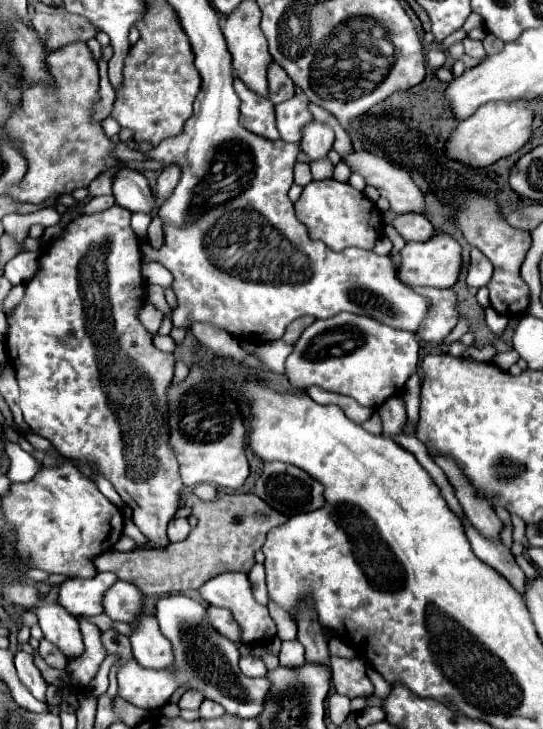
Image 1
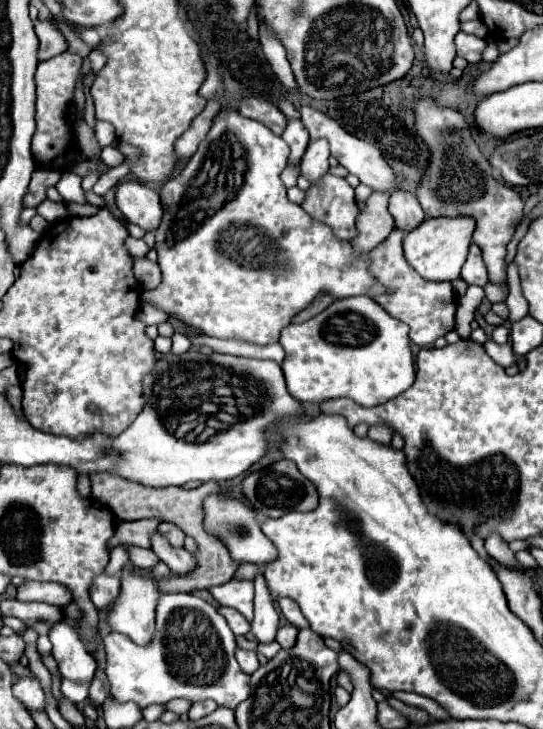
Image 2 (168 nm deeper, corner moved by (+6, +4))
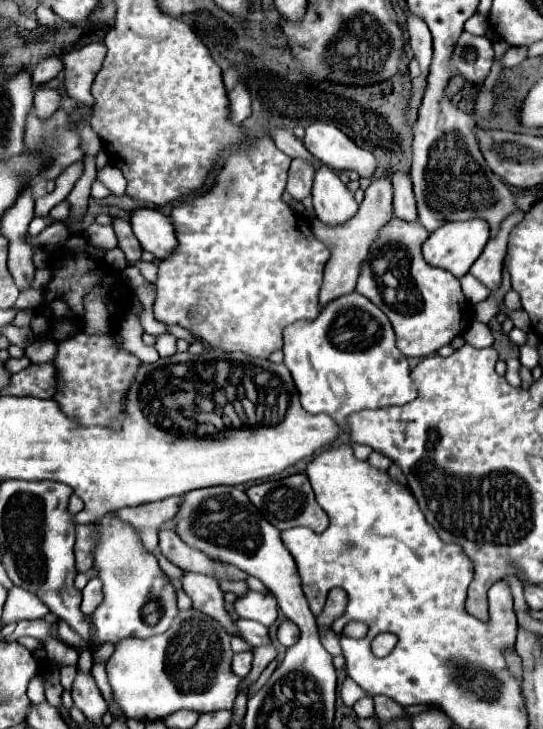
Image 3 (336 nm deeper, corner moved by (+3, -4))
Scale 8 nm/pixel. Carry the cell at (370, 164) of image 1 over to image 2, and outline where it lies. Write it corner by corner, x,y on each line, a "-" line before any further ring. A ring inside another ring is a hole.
302,106
302,108
300,108
300,114
302,114
300,120
302,120
304,128
306,128
308,134
310,134
310,140
326,138
328,144
330,144
332,156
340,162
340,166
348,168
350,174
358,176
362,184
370,186
372,190
388,190
388,192
392,192
392,190
398,188
396,182
394,182
394,172
392,172
390,166
386,164
386,160
384,160
382,152
378,152
378,148
374,148
372,144
366,144
364,140
358,140
356,136
350,136
336,120
332,120
330,116
326,116
326,114
322,114
322,112
310,108
310,106

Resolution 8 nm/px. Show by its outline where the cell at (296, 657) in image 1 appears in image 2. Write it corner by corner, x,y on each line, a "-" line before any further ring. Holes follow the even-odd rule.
286,624
286,626
278,628
276,642
278,642
282,648
290,648
290,646
294,646
294,642
296,642
296,634
298,634
298,628
292,626
292,624

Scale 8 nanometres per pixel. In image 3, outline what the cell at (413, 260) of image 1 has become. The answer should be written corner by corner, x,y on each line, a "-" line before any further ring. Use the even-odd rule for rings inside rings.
467,220
467,222
445,222
441,228
429,234
429,238
423,242
423,258
427,264
435,268
443,268
451,272
455,278
463,278
473,262
479,258
483,246
489,240
489,224
485,220

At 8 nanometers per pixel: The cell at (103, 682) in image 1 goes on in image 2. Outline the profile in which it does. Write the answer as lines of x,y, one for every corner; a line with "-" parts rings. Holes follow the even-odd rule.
62,680
62,692
64,698
72,704
82,704
88,700
88,684
76,684
70,680

